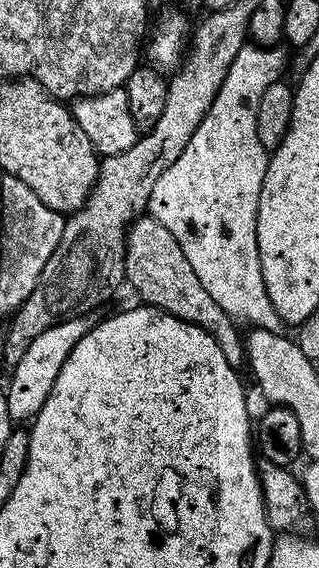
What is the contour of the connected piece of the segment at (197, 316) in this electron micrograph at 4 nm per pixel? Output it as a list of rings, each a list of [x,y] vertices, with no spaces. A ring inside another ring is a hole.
[[[143,214],[129,225],[125,238],[124,270],[128,287],[137,292],[144,305],[195,324],[211,334],[233,368],[240,369],[246,363],[245,346],[242,335],[237,332],[236,321],[207,293],[203,282],[196,277],[191,262],[180,249],[179,242],[153,216]]]

